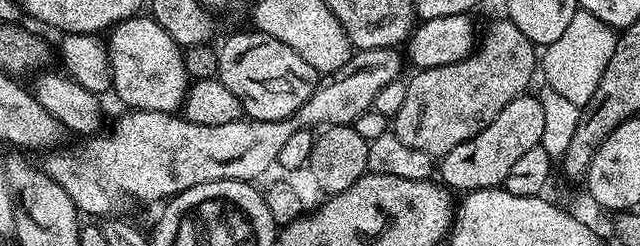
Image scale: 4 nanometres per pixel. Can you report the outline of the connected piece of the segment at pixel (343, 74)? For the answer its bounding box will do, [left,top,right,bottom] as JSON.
[45,47,405,216]

